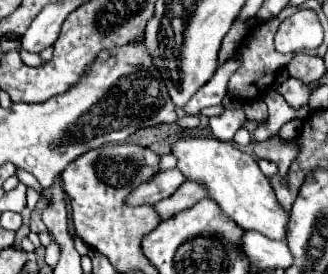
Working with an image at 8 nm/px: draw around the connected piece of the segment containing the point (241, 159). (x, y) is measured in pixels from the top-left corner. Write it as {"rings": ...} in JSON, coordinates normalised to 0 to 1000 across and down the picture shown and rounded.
{"rings":[[[530,500],[518,551],[543,580],[543,617],[573,661],[616,668],[634,719],[665,741],[677,777],[720,807],[738,836],[774,836],[823,872],[866,872],[878,777],[841,734],[823,661],[799,639],[780,580],[695,515],[646,500]]]}

